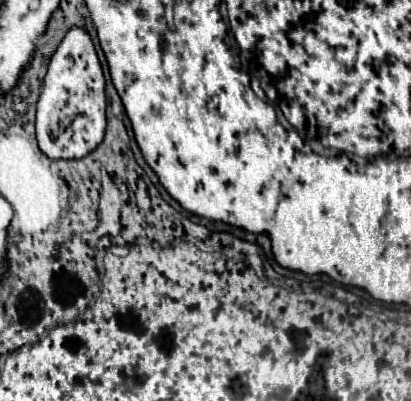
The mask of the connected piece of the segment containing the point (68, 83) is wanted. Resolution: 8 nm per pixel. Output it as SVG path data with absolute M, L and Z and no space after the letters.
M71 28L51 56L47 76L37 102L37 142L53 160L83 158L91 154L107 128L105 76L95 52L95 44L85 28Z

